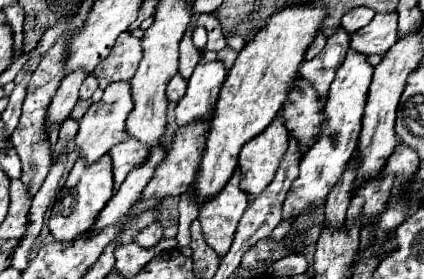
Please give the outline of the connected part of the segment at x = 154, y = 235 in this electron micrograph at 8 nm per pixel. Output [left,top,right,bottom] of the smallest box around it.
[136,221,162,247]

